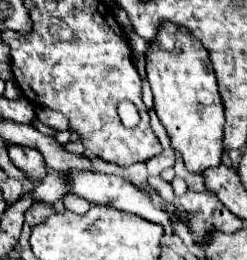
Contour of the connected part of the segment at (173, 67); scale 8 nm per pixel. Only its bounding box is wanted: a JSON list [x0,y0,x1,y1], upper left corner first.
[145,20,225,174]

